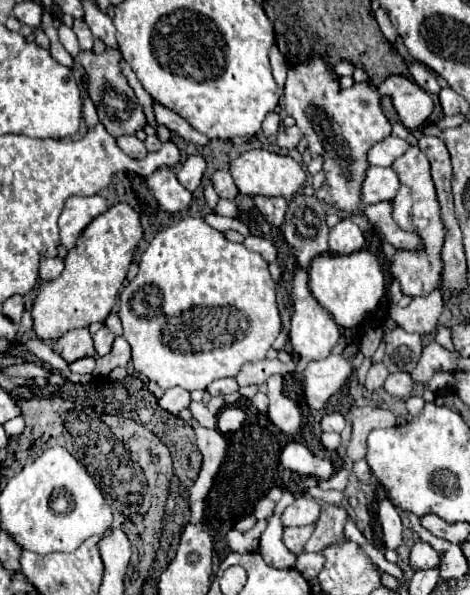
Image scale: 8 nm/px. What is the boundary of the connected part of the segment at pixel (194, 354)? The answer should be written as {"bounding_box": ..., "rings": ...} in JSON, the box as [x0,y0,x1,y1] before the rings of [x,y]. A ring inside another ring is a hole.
{"bounding_box":[119,216,281,392],"rings":[[[187,216],[181,222],[161,230],[153,238],[149,248],[141,256],[139,274],[123,288],[123,292],[119,296],[119,318],[121,318],[121,324],[123,324],[123,338],[129,342],[131,350],[133,350],[133,366],[135,366],[135,370],[141,376],[145,376],[147,380],[157,382],[163,390],[167,390],[171,386],[181,386],[181,388],[185,388],[189,392],[191,390],[205,390],[213,380],[235,378],[243,364],[263,360],[267,350],[271,348],[273,340],[281,332],[281,318],[279,318],[279,310],[277,310],[277,290],[275,290],[275,282],[273,282],[271,274],[269,274],[267,262],[257,252],[249,252],[243,244],[229,242],[223,236],[223,232],[213,230],[201,216],[197,216],[197,218],[195,216]]]}

